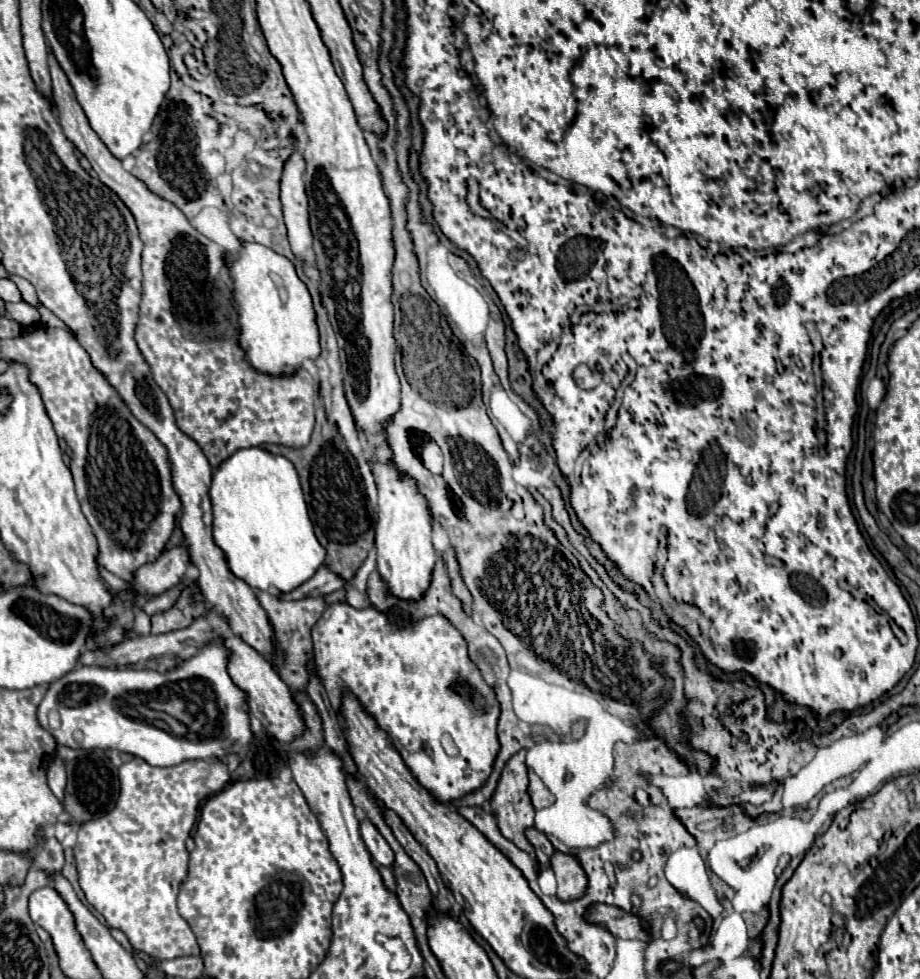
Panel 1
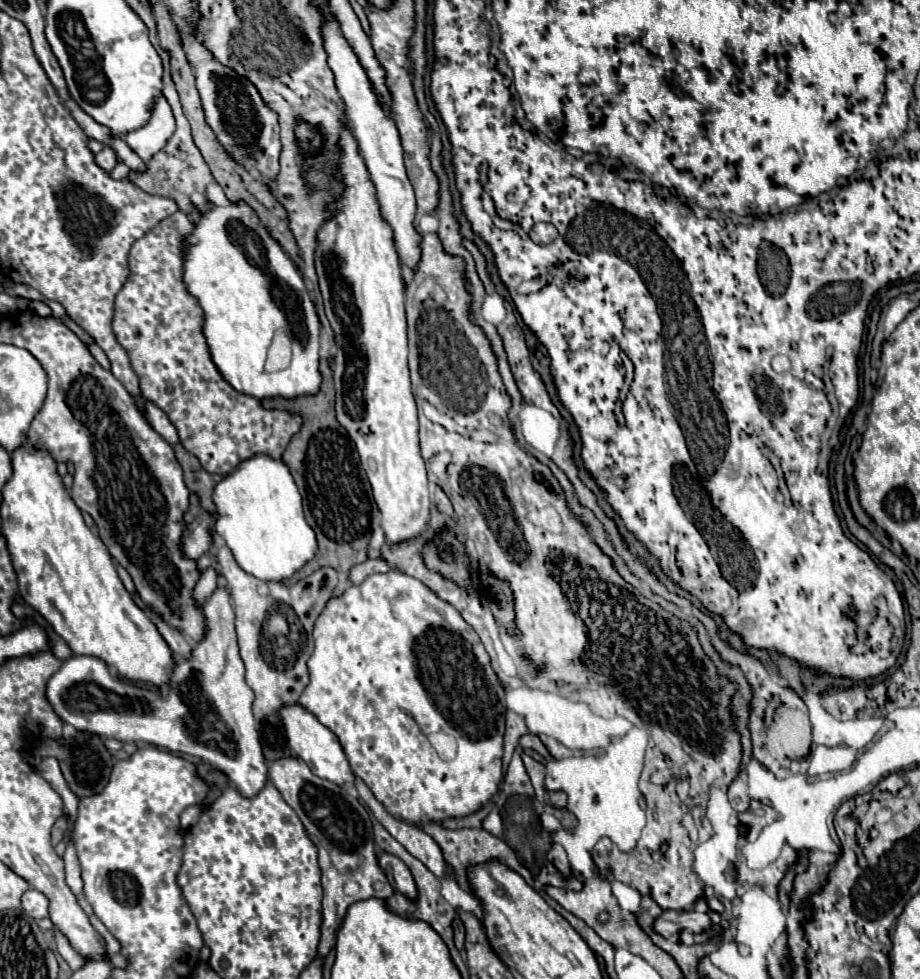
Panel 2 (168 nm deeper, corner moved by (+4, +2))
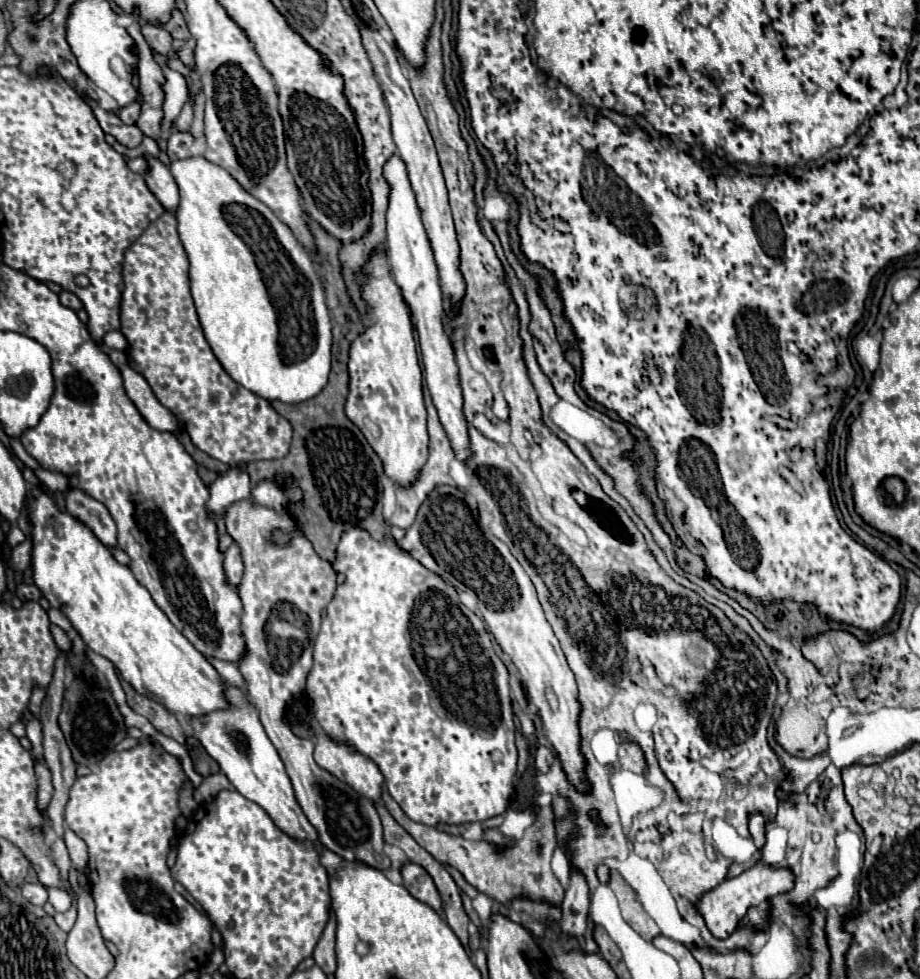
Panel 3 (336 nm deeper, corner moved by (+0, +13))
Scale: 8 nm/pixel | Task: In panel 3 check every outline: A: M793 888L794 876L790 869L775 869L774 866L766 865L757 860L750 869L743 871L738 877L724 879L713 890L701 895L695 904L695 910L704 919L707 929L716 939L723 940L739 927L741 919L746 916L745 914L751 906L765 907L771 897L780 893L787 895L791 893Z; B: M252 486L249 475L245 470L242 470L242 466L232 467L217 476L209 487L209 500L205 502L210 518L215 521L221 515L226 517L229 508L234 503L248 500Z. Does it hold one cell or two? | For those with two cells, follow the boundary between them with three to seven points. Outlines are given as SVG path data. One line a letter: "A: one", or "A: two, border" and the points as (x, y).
A: one
B: one

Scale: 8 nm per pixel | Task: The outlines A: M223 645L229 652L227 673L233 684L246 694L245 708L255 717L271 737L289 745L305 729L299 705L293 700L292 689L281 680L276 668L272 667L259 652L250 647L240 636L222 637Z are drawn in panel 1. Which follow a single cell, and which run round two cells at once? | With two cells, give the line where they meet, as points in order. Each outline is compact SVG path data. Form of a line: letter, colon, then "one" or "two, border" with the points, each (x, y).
A: one

